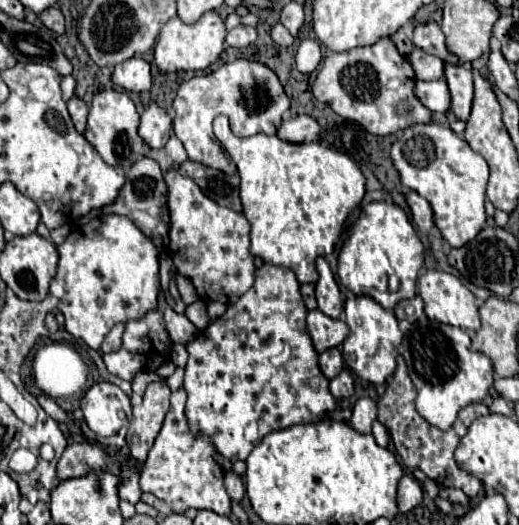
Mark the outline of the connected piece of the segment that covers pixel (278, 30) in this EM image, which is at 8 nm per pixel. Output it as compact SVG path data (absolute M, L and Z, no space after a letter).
M277 23L272 27L271 37L275 41L275 45L279 45L283 49L293 45L293 35L281 23Z

